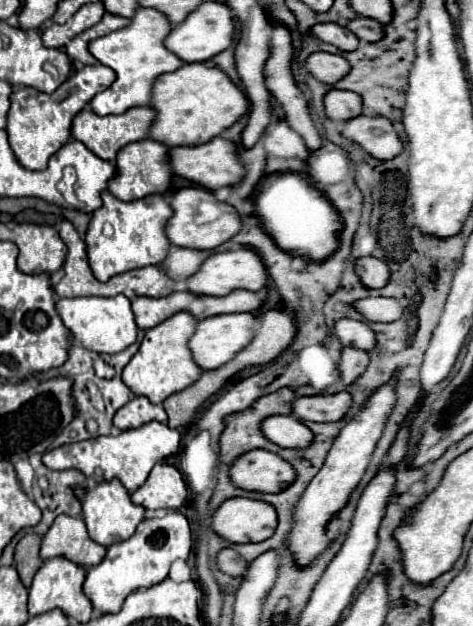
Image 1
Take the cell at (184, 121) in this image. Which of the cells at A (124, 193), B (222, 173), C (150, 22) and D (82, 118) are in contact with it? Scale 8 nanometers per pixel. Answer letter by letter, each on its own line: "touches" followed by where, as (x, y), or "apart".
A: touches (159, 141)
B: touches (195, 145)
C: touches (157, 77)
D: touches (153, 119)

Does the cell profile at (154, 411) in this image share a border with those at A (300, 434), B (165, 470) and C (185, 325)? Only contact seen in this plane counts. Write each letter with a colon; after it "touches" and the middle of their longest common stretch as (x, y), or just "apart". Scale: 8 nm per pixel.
A: apart
B: apart
C: touches (147, 398)

